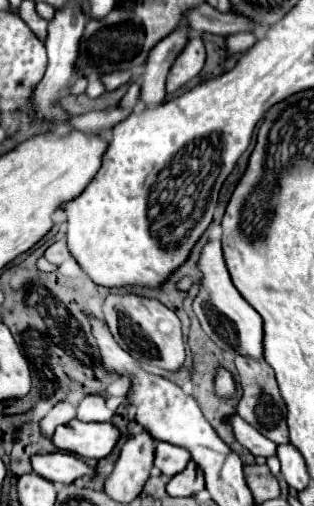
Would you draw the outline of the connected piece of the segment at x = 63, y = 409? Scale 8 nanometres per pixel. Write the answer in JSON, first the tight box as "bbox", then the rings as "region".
{"bbox":[39,401,77,437],"region":[[[69,401],[57,403],[57,405],[41,419],[41,423],[39,423],[43,435],[45,435],[45,437],[51,437],[59,425],[67,425],[71,419],[75,419],[75,413],[77,413],[77,407],[71,405]]]}

